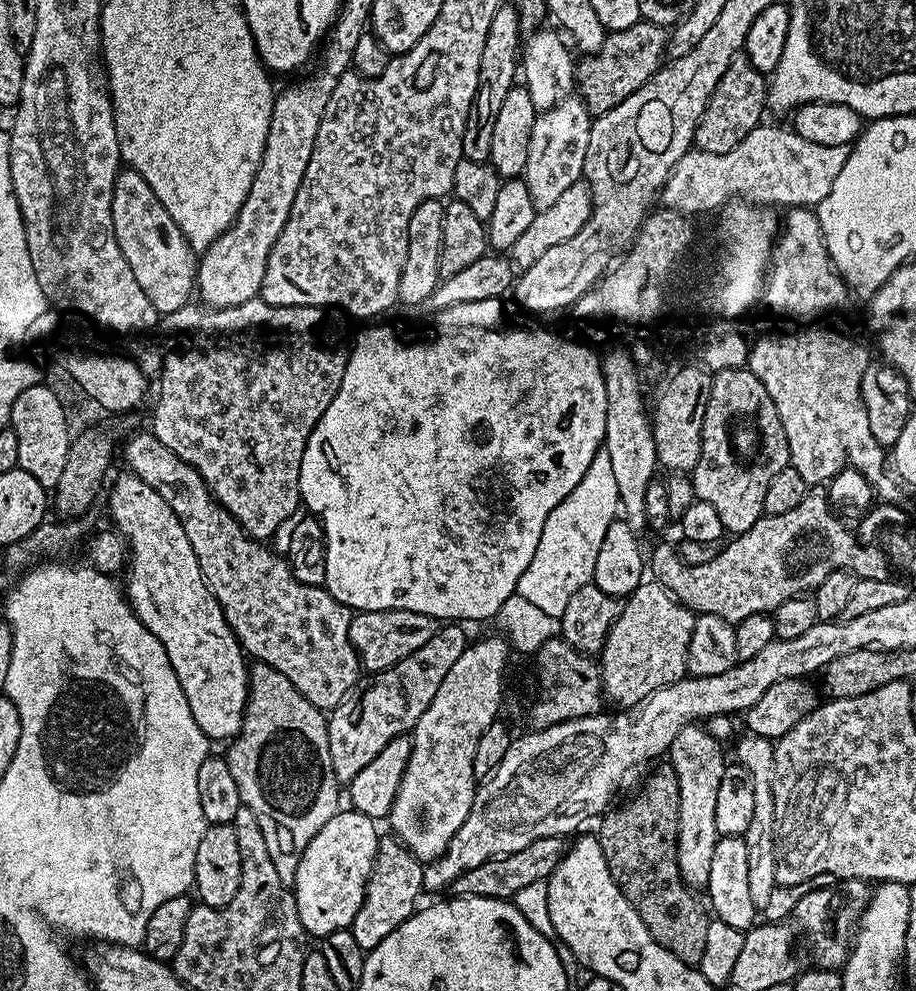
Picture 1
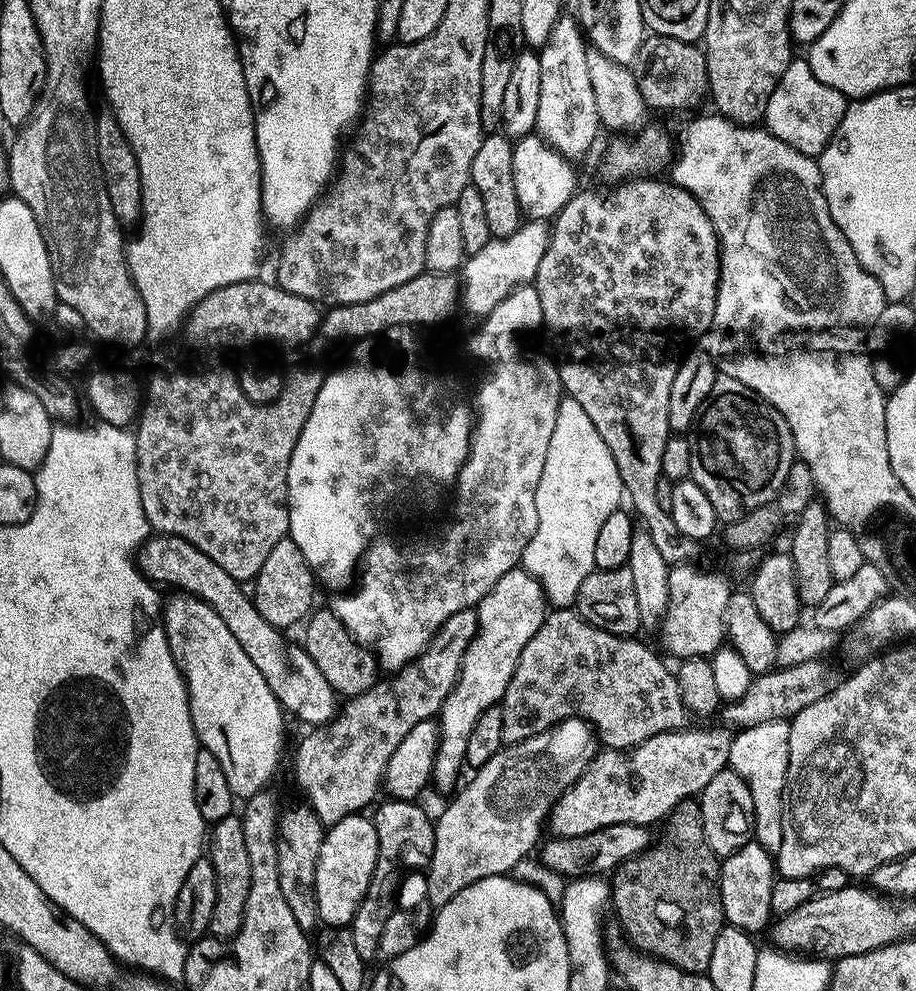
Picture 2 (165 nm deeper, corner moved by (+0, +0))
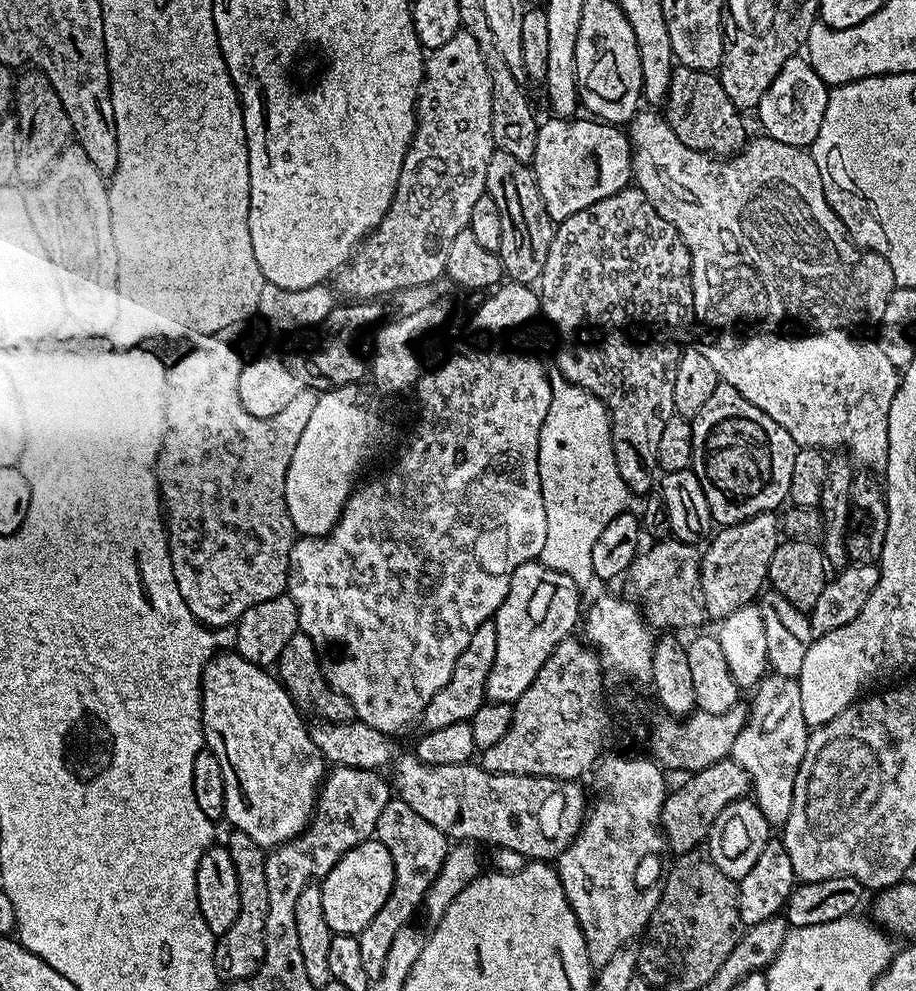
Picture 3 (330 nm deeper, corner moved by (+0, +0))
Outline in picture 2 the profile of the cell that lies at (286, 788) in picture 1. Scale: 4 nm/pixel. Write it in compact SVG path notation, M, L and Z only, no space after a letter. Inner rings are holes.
M301 802L297 808L290 809L285 816L283 813L278 820L278 839L276 841L278 886L282 898L286 898L286 906L290 906L290 910L294 913L294 919L298 921L298 926L305 930L315 929L318 924L316 867L318 866L318 854L322 850L325 831L325 824L304 802Z

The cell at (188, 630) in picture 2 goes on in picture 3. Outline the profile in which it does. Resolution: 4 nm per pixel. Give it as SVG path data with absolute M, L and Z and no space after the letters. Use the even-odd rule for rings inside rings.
M228 646L225 652L216 652L212 657L207 657L206 663L203 665L200 673L200 687L204 694L204 721L206 722L206 730L208 731L208 743L216 753L223 758L226 766L226 782L228 783L228 806L230 816L235 823L246 826L246 830L250 830L255 836L267 838L276 828L276 823L284 816L284 811L288 808L288 803L299 794L304 788L304 783L308 779L315 777L318 772L318 753L315 748L313 739L309 732L309 725L304 724L304 720L300 717L300 712L296 709L297 702L292 693L284 687L283 681L271 667L255 663L251 659L247 659L241 650L234 646Z

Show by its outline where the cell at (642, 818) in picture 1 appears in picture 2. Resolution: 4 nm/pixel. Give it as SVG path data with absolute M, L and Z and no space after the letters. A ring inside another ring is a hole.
M696 798L683 800L666 818L664 833L651 848L624 861L610 876L610 900L624 932L641 953L666 960L683 972L707 973L714 941L726 926L720 893L721 857L706 842L702 826L702 810Z

